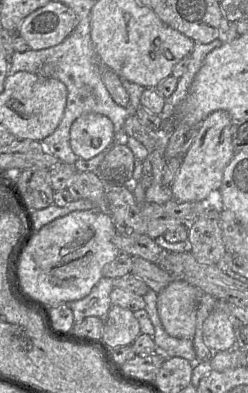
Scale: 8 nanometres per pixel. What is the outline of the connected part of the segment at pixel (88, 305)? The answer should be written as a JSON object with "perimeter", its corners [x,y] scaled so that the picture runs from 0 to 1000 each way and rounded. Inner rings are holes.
{"perimeter":[[[415,702],[347,756],[266,771],[294,794],[302,822],[363,804],[419,809],[452,781],[444,748],[460,733],[456,710]]]}

